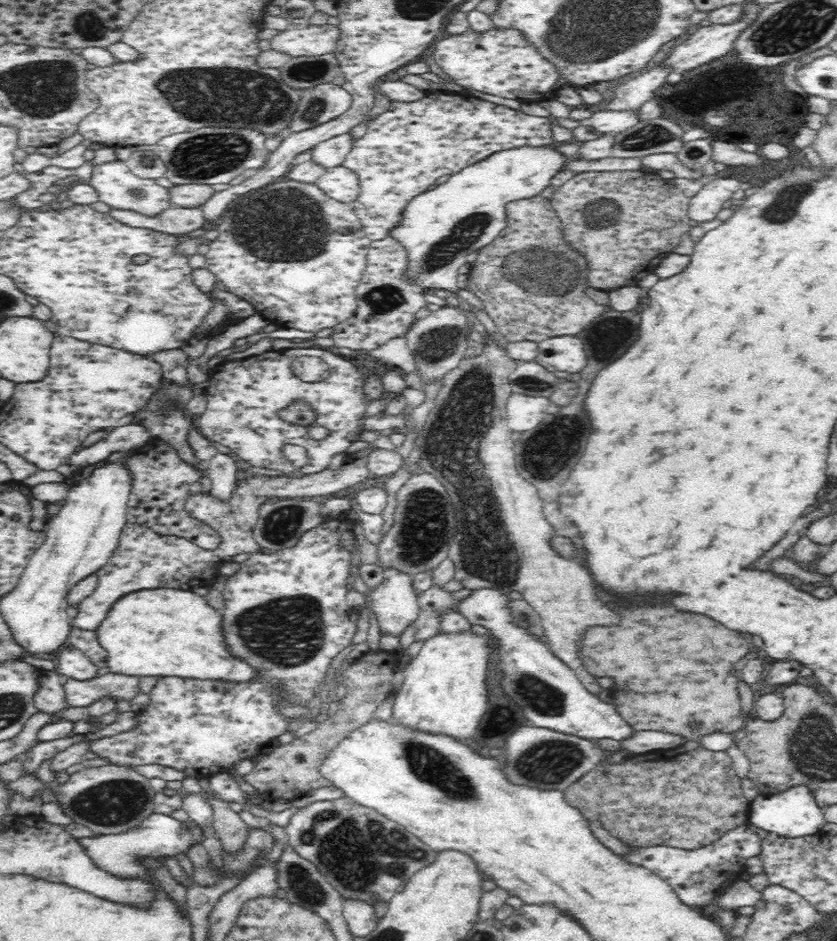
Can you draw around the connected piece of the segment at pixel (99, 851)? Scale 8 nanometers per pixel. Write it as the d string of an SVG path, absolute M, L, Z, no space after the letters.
M152 813L141 824L126 832L125 834L116 835L95 835L84 838L84 844L88 844L88 856L94 860L94 864L110 874L122 876L122 878L140 878L140 880L152 881L152 876L146 872L146 868L140 868L134 860L134 856L148 856L162 860L162 858L176 858L180 855L186 855L186 850L190 844L202 844L202 834L198 827L186 827L182 822L174 820L162 814Z

